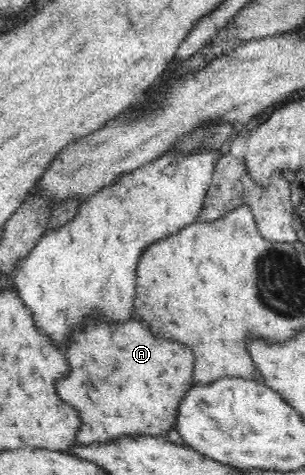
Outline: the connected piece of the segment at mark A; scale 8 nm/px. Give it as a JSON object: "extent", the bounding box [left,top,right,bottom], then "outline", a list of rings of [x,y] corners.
{"extent":[56,315,195,446],"outline":[[[135,315],[130,322],[90,320],[86,328],[80,324],[68,350],[72,368],[58,380],[56,392],[80,413],[77,442],[88,446],[128,435],[166,437],[166,431],[175,428],[180,401],[194,386],[195,355],[184,344],[156,336]]]}

